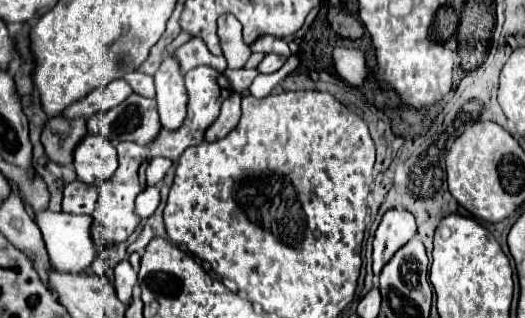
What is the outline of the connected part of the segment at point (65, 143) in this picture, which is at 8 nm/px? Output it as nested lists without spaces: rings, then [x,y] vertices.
[[[54,117],[48,119],[44,131],[42,131],[42,145],[46,149],[46,155],[58,163],[58,165],[72,165],[72,153],[76,145],[86,137],[88,127],[86,119],[66,119],[66,117]]]

